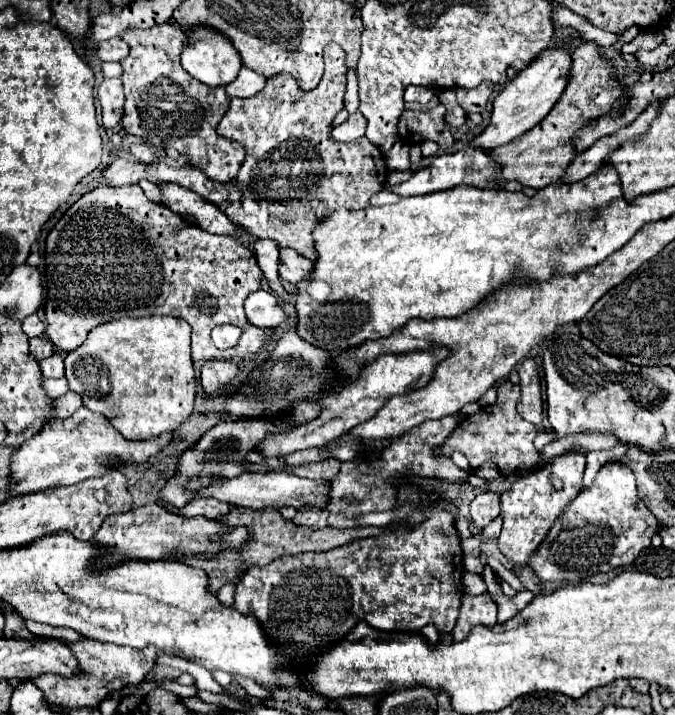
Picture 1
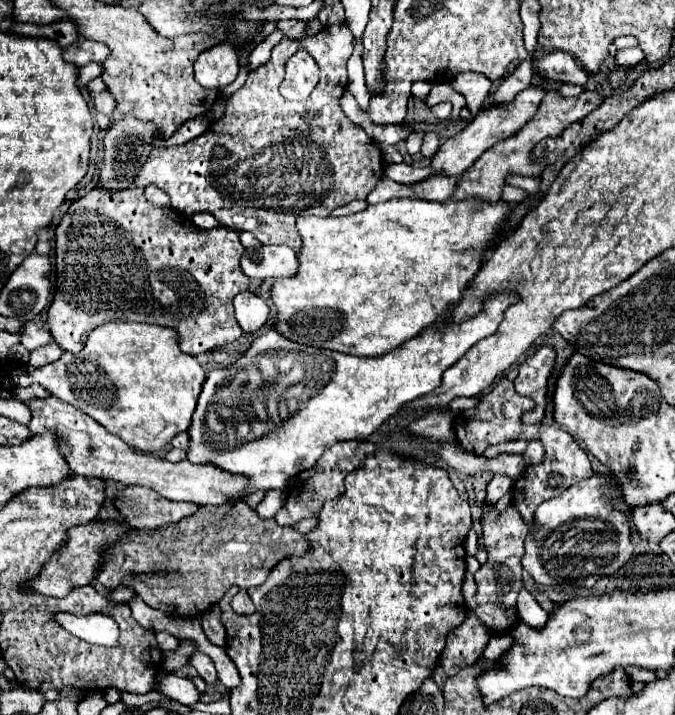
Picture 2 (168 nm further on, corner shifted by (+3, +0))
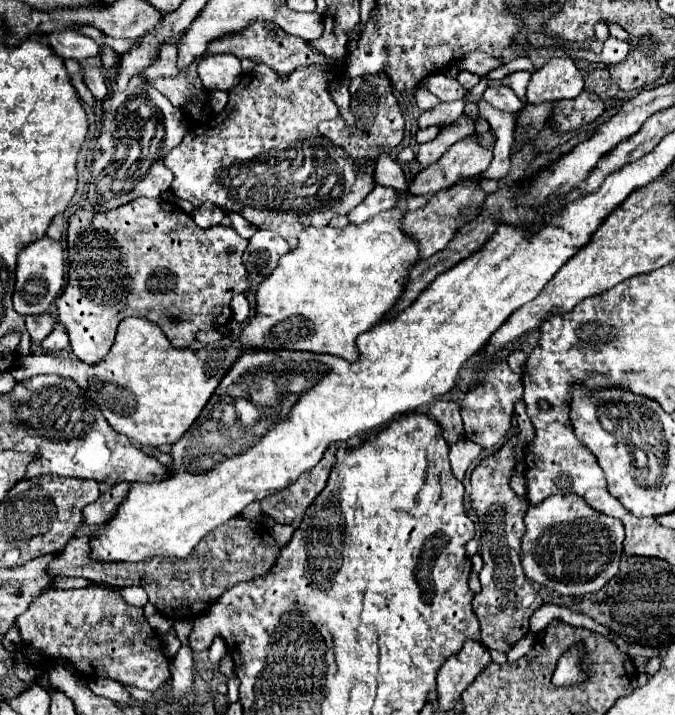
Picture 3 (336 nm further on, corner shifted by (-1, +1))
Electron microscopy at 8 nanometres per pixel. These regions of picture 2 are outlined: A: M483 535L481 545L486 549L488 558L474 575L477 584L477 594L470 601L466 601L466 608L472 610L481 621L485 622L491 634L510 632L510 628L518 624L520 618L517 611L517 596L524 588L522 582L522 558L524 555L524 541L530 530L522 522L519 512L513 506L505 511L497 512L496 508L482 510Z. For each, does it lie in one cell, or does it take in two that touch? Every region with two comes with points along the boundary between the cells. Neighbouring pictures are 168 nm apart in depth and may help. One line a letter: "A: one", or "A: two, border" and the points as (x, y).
A: one

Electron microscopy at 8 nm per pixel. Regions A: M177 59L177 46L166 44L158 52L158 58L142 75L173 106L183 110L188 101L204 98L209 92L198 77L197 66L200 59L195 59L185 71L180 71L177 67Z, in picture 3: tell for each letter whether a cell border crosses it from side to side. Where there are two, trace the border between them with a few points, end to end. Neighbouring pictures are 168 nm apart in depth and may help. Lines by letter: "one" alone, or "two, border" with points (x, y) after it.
A: one

